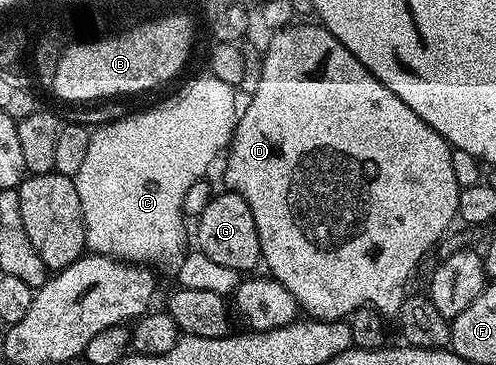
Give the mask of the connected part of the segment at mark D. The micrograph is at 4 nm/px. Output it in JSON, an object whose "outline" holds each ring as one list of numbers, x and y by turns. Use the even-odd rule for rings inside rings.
{"outline":[[302,22,297,26,287,26,281,30,275,31,274,36,270,40,270,45,264,48,263,55,263,73,260,77,260,86,256,86,256,92,249,97,246,108,241,109,238,122,234,125,234,136,230,139,228,151,225,153,224,161,226,160,226,184,225,187,229,191,240,194,240,198,244,198,244,202,248,202,248,210,252,210,252,218,256,218,256,234,260,234,260,250,262,251,262,260,267,264,269,275,273,279,278,280,286,289,288,294,292,294,292,298,301,301,304,294,302,292,314,292,314,304,318,308,322,308,326,304,326,288,362,288,362,296,367,305,373,306,382,313,383,317,394,318,397,317,398,311,402,303,406,301,408,289,406,283,410,280,410,275,418,268,418,263,421,262,422,256,426,256,434,248,434,243,445,234,450,228,450,223,455,223,458,214,458,193,460,191,460,183,458,184,458,172,454,169,454,156,450,144,440,135,436,130,432,130,432,126,428,126,428,122,424,122,424,118,420,118,420,114,416,114,416,110,412,110,408,106,404,106,404,102,400,102,400,98,396,98,396,94,392,94,392,90,388,90,388,86,384,86,371,72,359,62,359,60,349,52,334,37,331,32,317,23,306,24,310,22]]}

